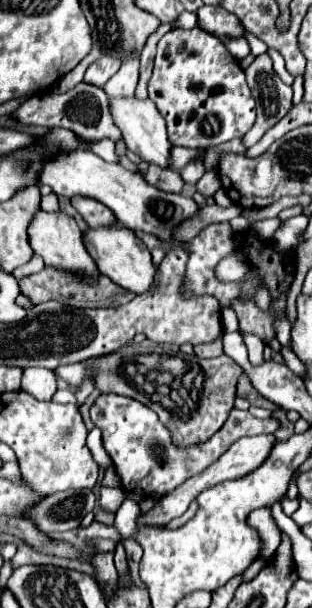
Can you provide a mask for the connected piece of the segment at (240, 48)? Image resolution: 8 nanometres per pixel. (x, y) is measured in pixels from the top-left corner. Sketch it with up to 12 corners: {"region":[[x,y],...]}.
{"region":[[220,39],[238,59],[250,53],[246,39]]}

